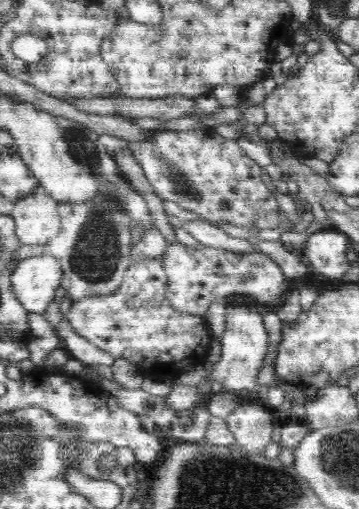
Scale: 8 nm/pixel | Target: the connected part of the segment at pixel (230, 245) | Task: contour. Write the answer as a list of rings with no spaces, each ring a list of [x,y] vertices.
[[[204,220],[182,222],[180,228],[191,234],[200,245],[243,255],[251,255],[258,251],[258,247],[253,243],[230,237],[225,230]]]

